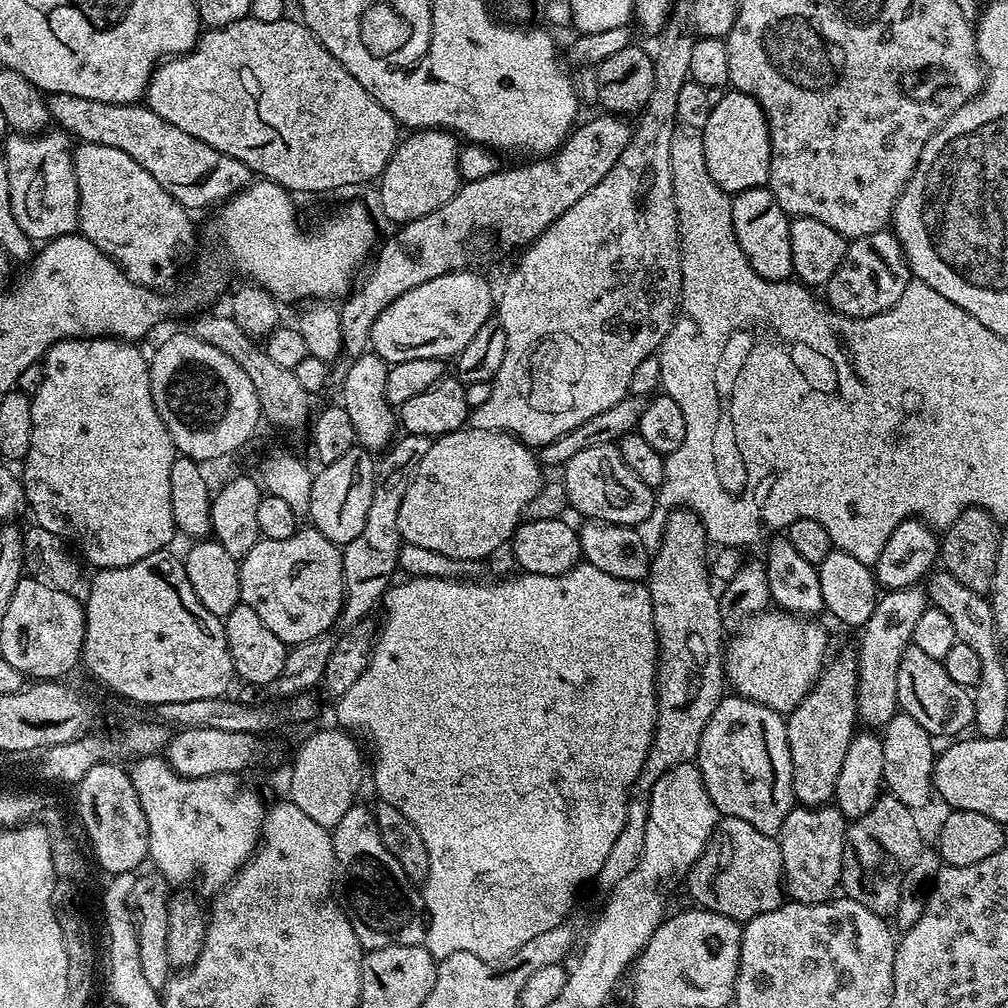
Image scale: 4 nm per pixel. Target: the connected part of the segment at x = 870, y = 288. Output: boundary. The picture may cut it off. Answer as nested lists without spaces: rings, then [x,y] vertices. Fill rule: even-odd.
[[[895,231],[875,232],[851,241],[839,270],[828,280],[826,303],[844,316],[873,316],[894,307],[906,290],[910,273],[908,260]]]

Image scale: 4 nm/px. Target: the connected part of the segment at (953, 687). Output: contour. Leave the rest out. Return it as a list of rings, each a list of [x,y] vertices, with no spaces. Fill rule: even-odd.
[[[909,646],[902,654],[902,660],[898,662],[898,698],[896,699],[899,711],[910,714],[910,718],[914,718],[914,722],[918,722],[918,726],[922,726],[922,730],[929,732],[933,738],[940,736],[952,736],[948,738],[956,738],[973,727],[972,719],[974,718],[974,706],[972,705],[973,693],[969,689],[964,688],[958,682],[954,682],[954,678],[950,678],[950,674],[946,674],[943,663],[934,658],[929,658],[922,650],[918,650],[915,646]]]

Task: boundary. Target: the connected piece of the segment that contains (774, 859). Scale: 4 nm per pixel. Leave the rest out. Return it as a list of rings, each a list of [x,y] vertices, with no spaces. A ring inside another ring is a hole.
[[[742,818],[717,819],[716,829],[698,862],[688,871],[686,883],[699,907],[737,922],[747,922],[763,912],[778,910],[786,900],[779,839],[762,835],[750,822],[742,822]]]

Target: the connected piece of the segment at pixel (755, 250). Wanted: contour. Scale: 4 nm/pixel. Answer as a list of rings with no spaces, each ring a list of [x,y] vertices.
[[[768,187],[751,188],[732,196],[734,234],[750,266],[767,280],[787,280],[793,275],[790,250],[790,217],[778,206],[778,198]]]

